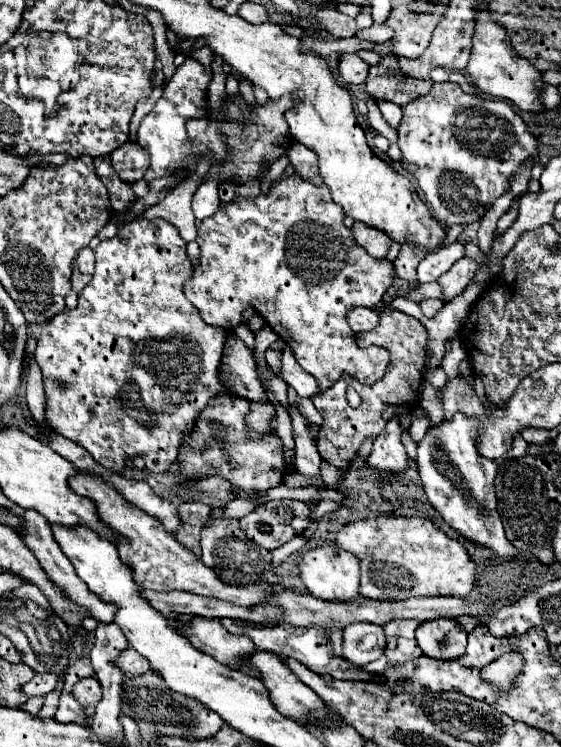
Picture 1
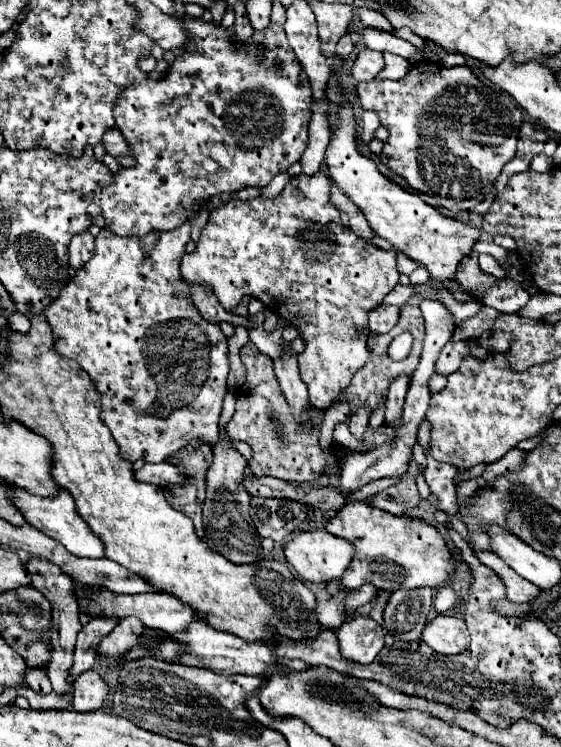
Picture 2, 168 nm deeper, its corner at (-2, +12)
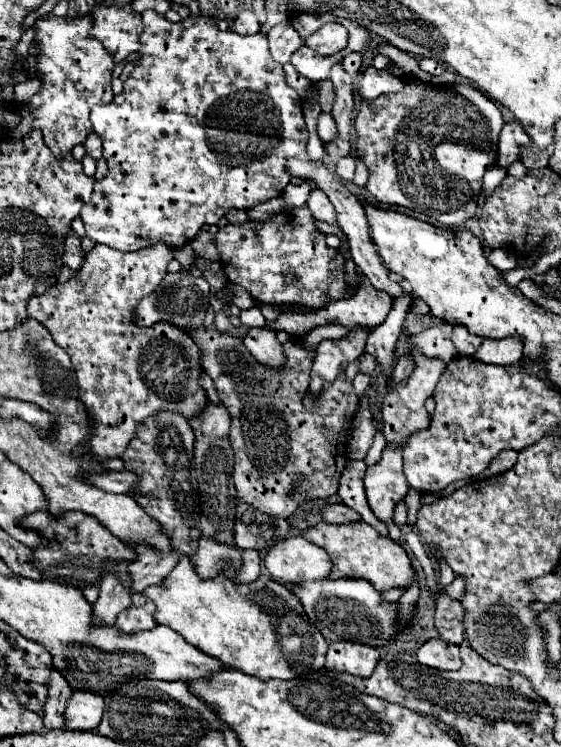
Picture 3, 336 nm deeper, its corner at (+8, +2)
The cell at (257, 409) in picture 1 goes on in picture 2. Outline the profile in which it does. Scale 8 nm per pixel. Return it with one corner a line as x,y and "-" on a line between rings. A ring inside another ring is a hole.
252,342
240,350
240,358
246,368
246,382
238,392
236,412
226,424
226,432
234,440
242,440
252,448
250,470
254,476
274,476
286,482
316,482
328,466
336,464
336,452
340,450
338,442
334,442
330,450
320,448
318,438
324,414
318,408
312,408
314,428
304,432
284,400
284,392
280,392
280,384
276,384
272,360
258,352

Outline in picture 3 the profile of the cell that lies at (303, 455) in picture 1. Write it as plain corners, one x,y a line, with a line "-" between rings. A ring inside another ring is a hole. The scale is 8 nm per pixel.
252,328
250,334
244,338
244,346
252,352
252,356
270,370
282,370
286,364
284,348
278,342
276,334
266,328

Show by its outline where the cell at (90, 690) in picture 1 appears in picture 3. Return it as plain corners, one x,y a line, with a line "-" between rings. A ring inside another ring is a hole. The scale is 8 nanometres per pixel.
74,690
66,704
64,724
68,730
96,730
104,712
104,698
86,690

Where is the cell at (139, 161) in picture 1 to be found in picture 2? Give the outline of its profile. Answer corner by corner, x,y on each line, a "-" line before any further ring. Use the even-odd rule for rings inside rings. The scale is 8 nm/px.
110,128
108,134
102,136
102,146
110,156
128,156
128,144
124,142
124,136
118,128

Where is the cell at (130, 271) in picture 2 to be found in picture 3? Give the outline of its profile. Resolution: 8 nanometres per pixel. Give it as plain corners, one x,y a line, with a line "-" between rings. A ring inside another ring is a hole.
164,242
138,252
118,252
110,246
96,244
86,254
84,266
66,284
56,284
46,294
30,298
28,302
28,316
46,326
54,342
64,348
72,360
82,402
92,416
90,446
94,454
104,460
122,456
134,438
138,424
142,424
148,416
158,412
174,412
186,420
196,420
208,404
206,390
200,386
200,376
204,374
202,352
190,334
166,322
158,322
148,328
136,324
134,310
138,302
150,296
158,282
162,282
168,272
166,266
174,258
174,250
176,248
166,246

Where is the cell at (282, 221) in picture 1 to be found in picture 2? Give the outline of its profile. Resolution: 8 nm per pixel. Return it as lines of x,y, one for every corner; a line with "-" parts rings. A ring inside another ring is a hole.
300,174
291,177
278,198
254,198
248,202
230,200
210,214
208,224
202,228
202,236
192,254
182,258
182,276
188,284
206,284
218,296
218,302
232,312
242,296
252,296
264,302
268,310
282,316
286,322
298,328
306,348
298,354
300,376
308,384
308,396
312,406
330,408
340,398
340,392
348,388
352,376
366,364
370,350
366,340
370,336
368,312
378,308
384,296
398,284
396,252
380,250
374,244
358,238
350,228
340,224
338,210
328,202
330,180
326,174
316,176

